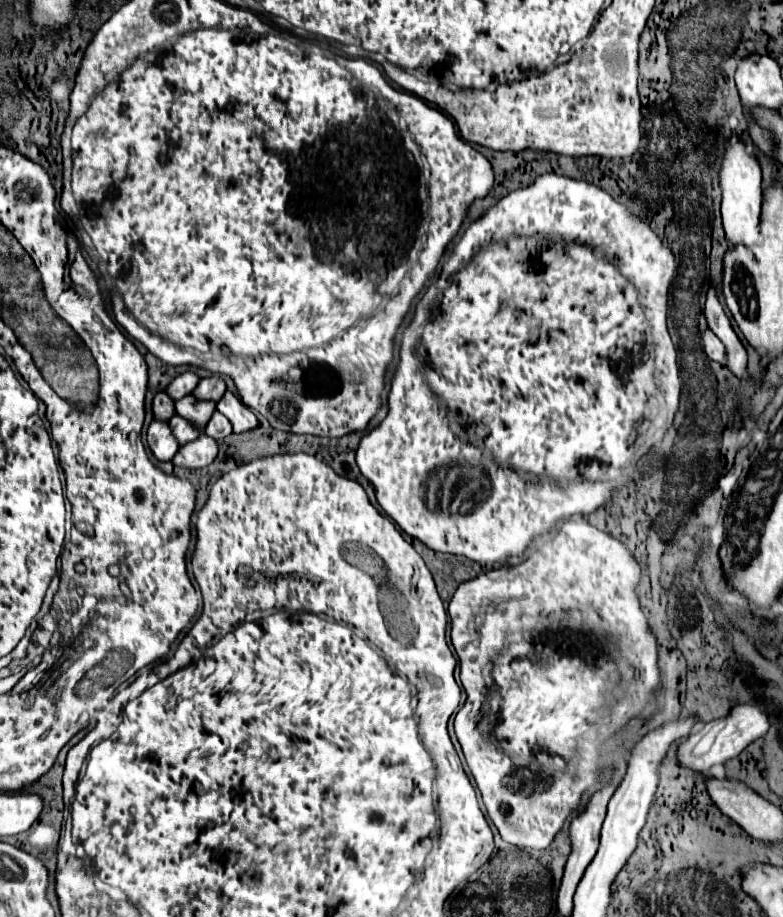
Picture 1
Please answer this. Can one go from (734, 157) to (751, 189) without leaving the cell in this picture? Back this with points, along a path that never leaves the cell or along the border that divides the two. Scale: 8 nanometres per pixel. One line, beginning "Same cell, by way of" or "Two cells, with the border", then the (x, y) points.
Same cell, by way of (737, 175)

